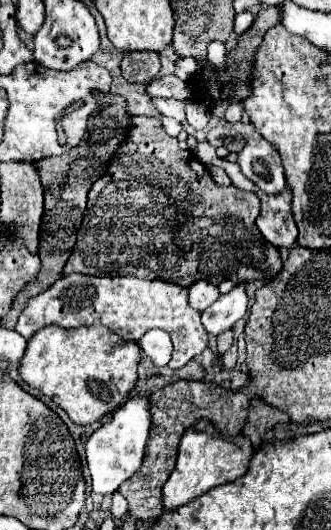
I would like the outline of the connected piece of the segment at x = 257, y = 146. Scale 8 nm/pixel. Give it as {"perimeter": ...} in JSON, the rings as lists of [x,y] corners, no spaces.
{"perimeter":[[[264,138],[246,140],[244,148],[238,152],[236,164],[240,166],[242,174],[266,194],[276,194],[286,186],[282,158]]]}

